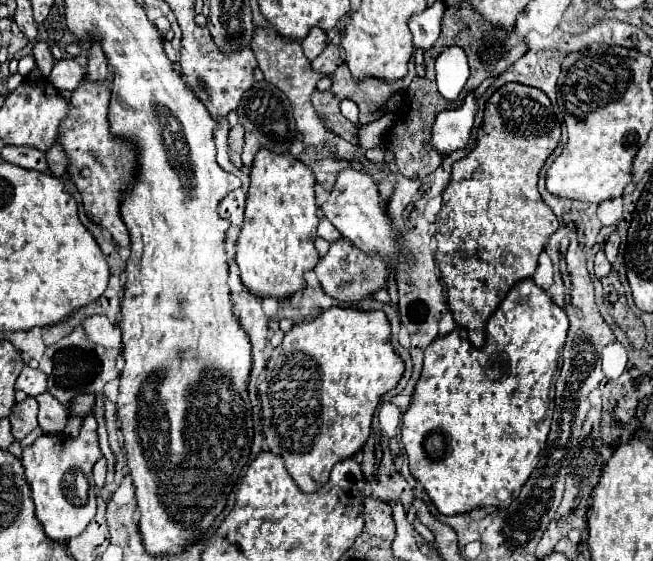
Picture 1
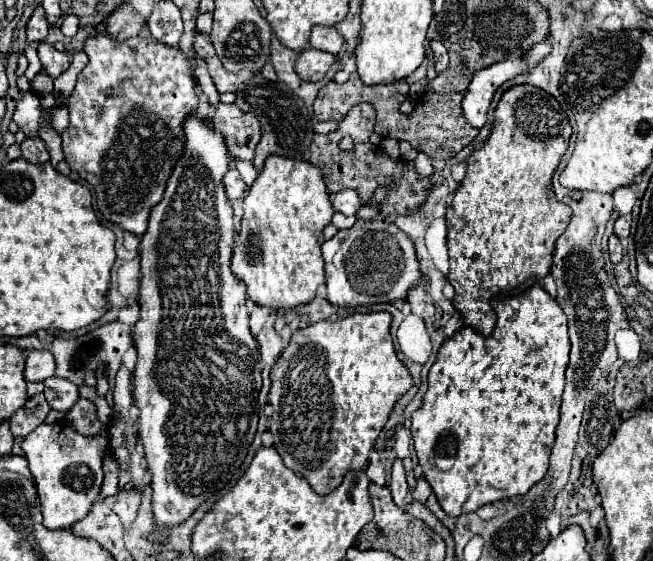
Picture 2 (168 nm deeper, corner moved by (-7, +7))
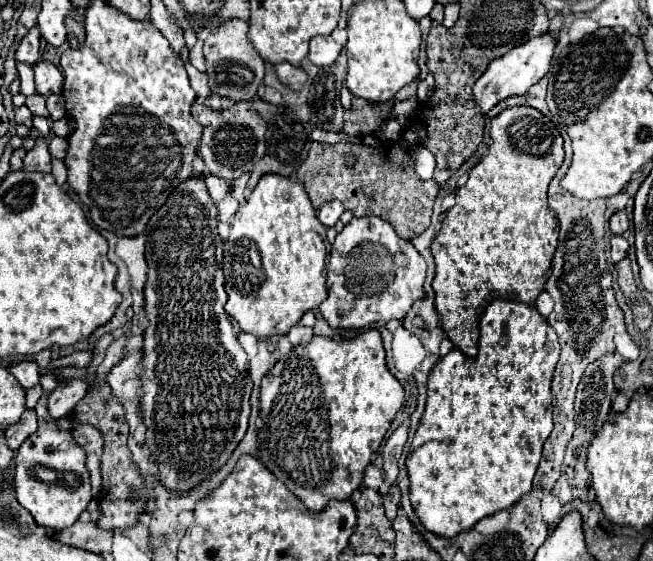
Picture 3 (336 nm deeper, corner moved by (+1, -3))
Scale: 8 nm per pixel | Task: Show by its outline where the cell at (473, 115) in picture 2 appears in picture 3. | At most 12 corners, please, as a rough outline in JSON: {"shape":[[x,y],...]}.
{"shape":[[532,37],[494,59],[474,85],[482,113],[526,93],[558,39]]}

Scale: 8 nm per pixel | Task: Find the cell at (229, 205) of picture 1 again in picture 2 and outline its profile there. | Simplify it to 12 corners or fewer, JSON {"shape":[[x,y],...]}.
{"shape":[[232,167],[226,177],[226,195],[230,201],[242,199],[246,183]]}

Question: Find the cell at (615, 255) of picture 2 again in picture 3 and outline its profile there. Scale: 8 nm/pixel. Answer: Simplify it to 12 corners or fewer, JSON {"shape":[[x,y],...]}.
{"shape":[[614,235],[612,263],[618,263],[628,251],[628,241]]}

